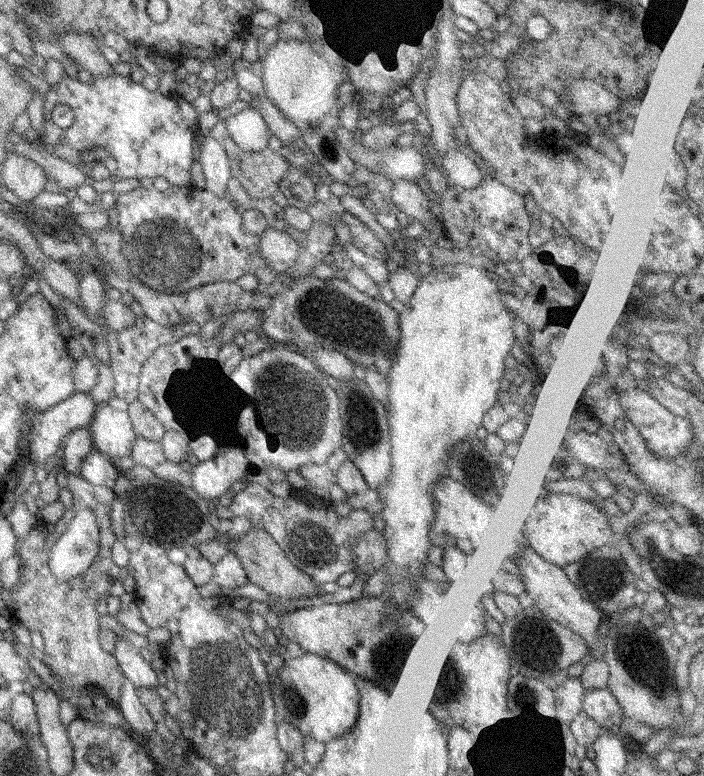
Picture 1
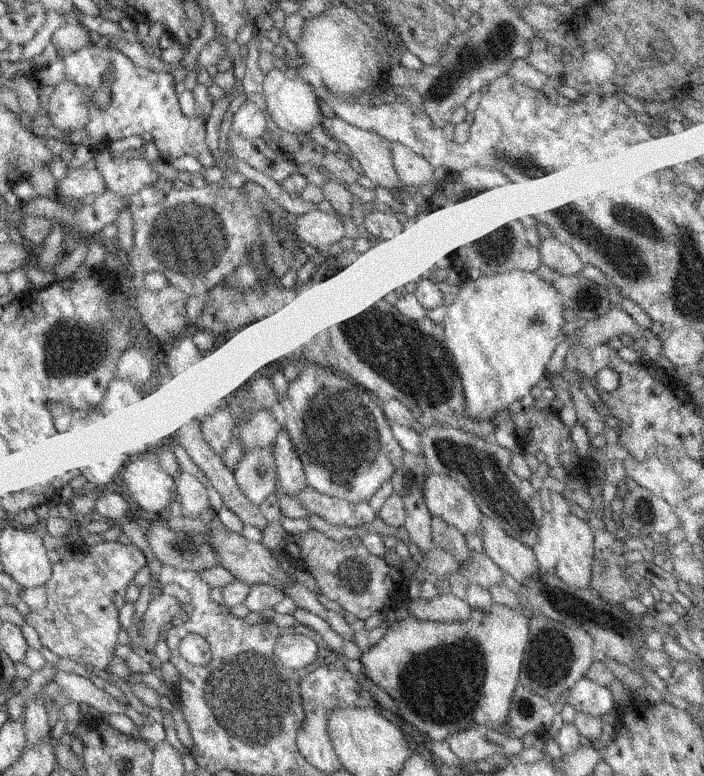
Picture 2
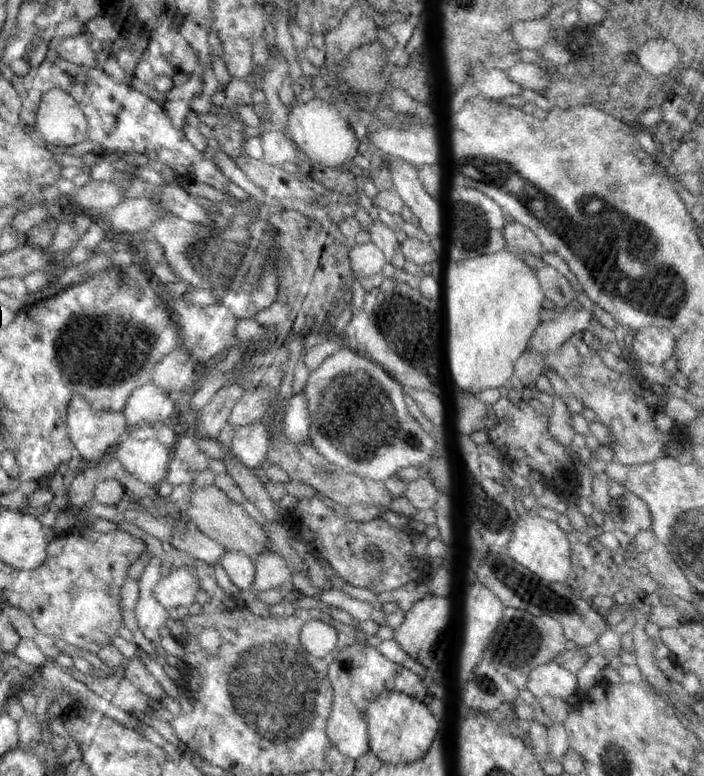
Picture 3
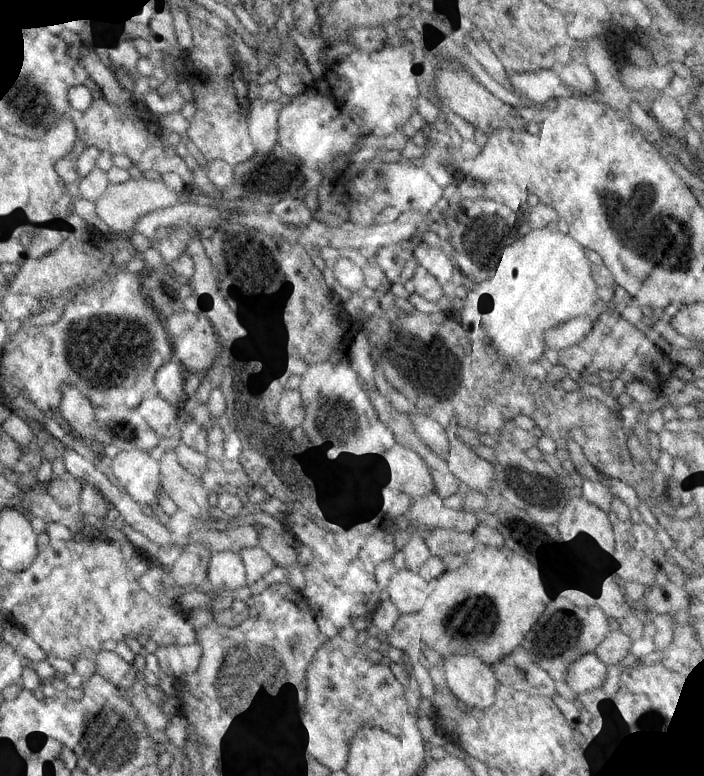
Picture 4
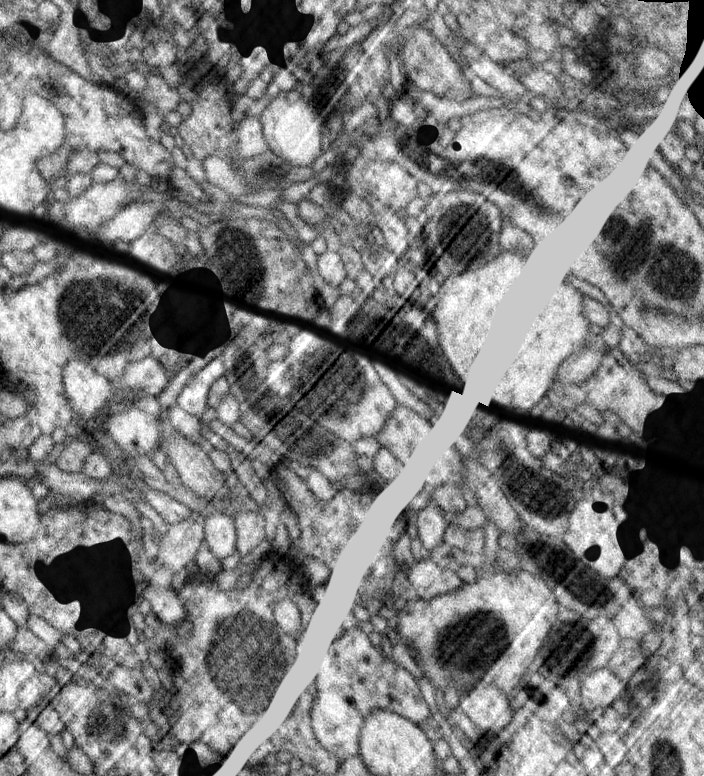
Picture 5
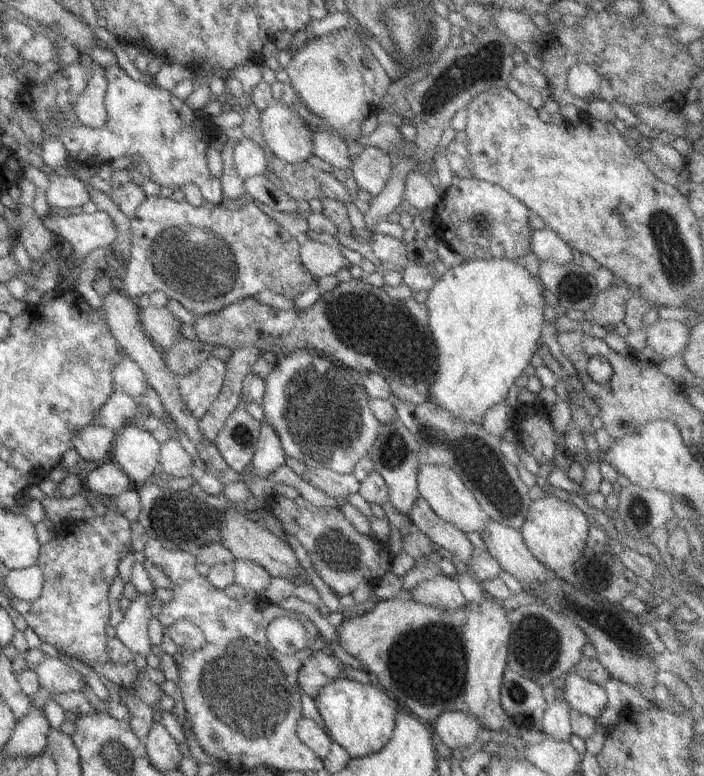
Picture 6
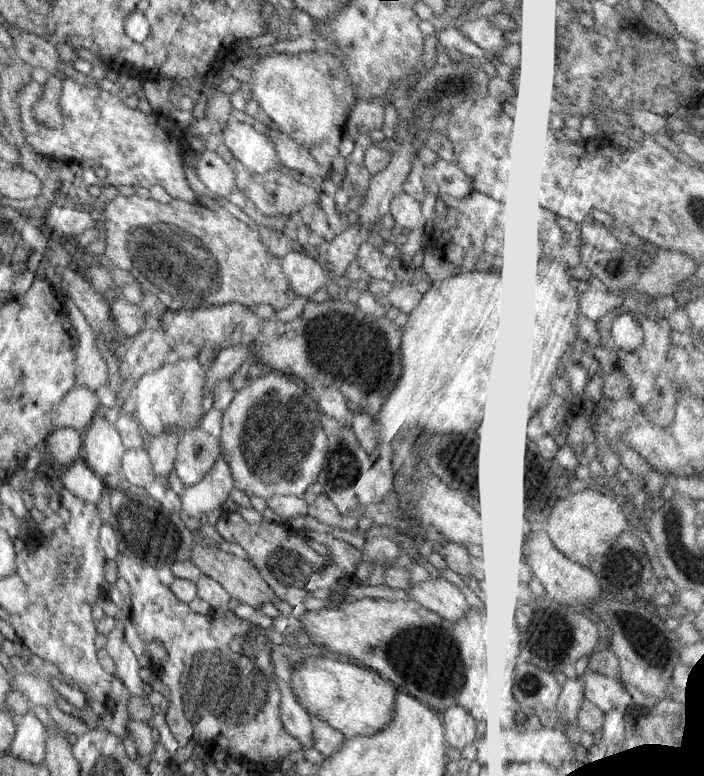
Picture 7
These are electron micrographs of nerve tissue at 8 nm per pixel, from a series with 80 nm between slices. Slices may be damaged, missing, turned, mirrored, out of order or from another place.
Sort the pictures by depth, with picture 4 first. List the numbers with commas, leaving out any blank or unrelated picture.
4, 5, 3, 2, 6, 7, 1

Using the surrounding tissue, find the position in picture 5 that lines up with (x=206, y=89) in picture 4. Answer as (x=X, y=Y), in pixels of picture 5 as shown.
(x=195, y=81)

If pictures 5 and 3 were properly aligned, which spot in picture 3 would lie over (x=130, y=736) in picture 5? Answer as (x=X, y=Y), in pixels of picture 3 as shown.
(x=144, y=751)

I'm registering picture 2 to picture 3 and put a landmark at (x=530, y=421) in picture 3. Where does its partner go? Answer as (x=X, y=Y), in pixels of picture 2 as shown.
(x=560, y=422)

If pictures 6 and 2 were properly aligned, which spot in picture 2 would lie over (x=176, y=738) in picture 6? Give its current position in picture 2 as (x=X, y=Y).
(x=178, y=748)

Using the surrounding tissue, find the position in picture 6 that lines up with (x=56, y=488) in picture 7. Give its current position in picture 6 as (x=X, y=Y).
(x=85, y=486)

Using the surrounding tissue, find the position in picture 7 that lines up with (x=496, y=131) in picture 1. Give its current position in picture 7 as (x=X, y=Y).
(x=493, y=148)

